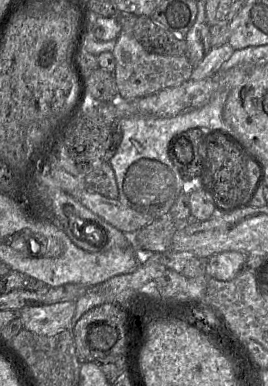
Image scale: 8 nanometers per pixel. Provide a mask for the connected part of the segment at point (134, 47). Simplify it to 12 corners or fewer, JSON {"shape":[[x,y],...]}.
{"shape":[[122,31],[111,52],[118,98],[191,78],[187,56],[150,53]]}

